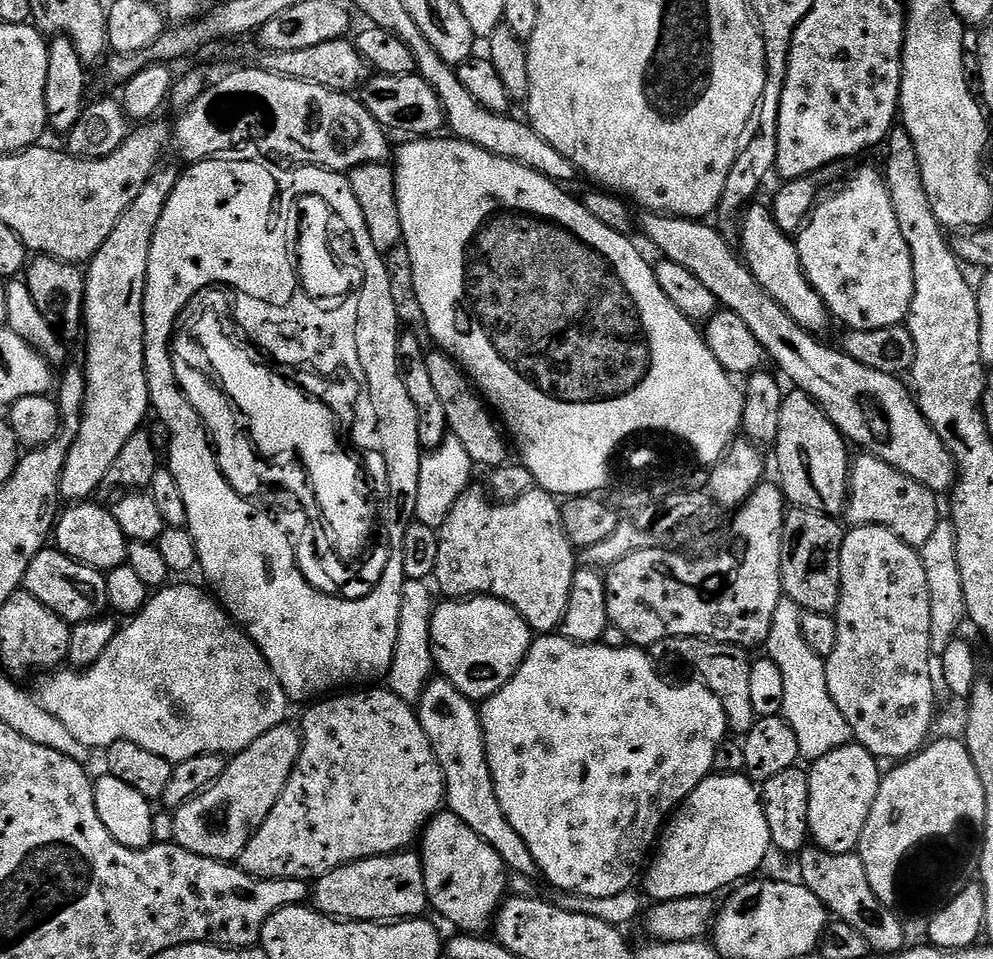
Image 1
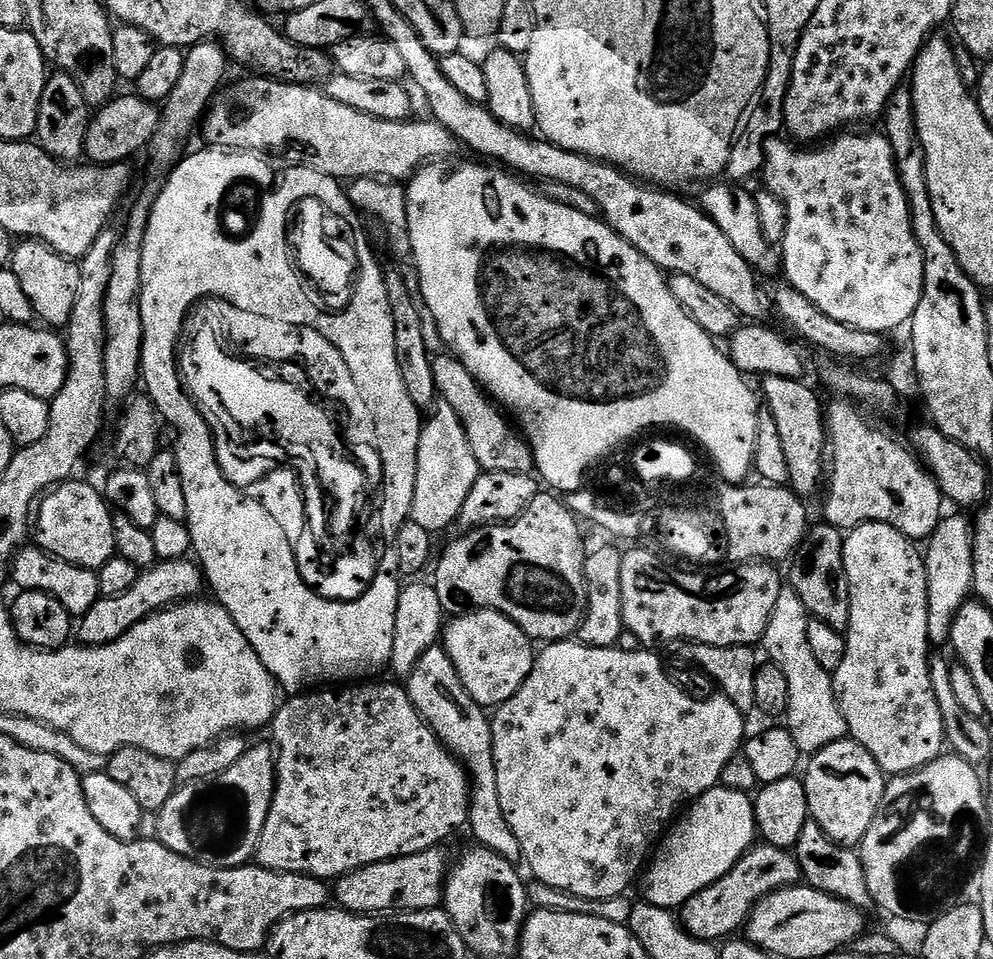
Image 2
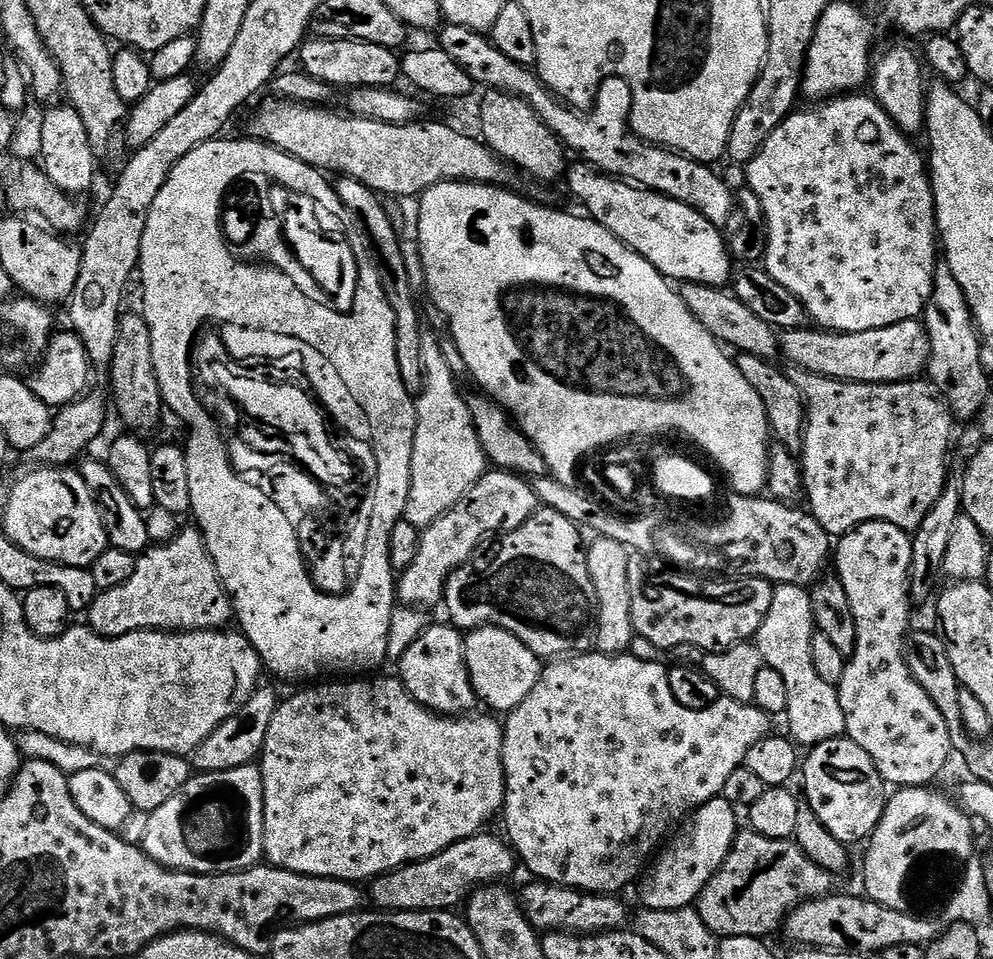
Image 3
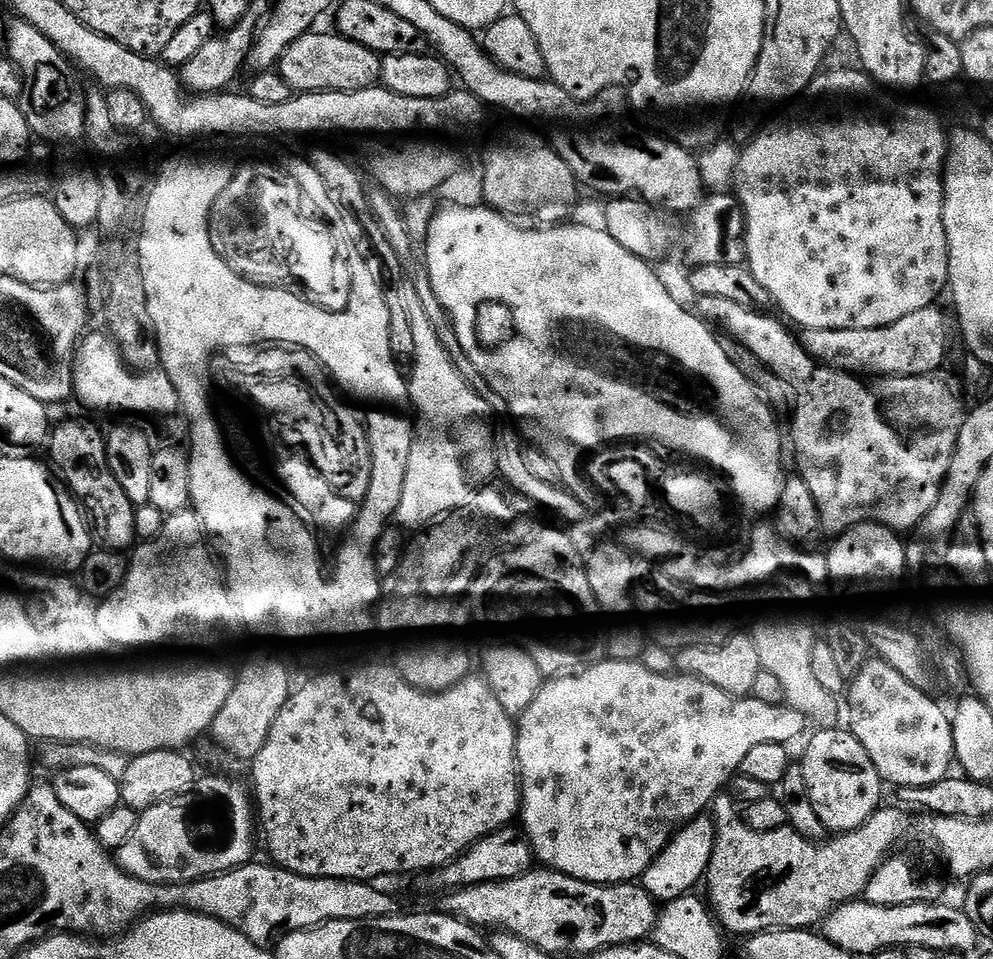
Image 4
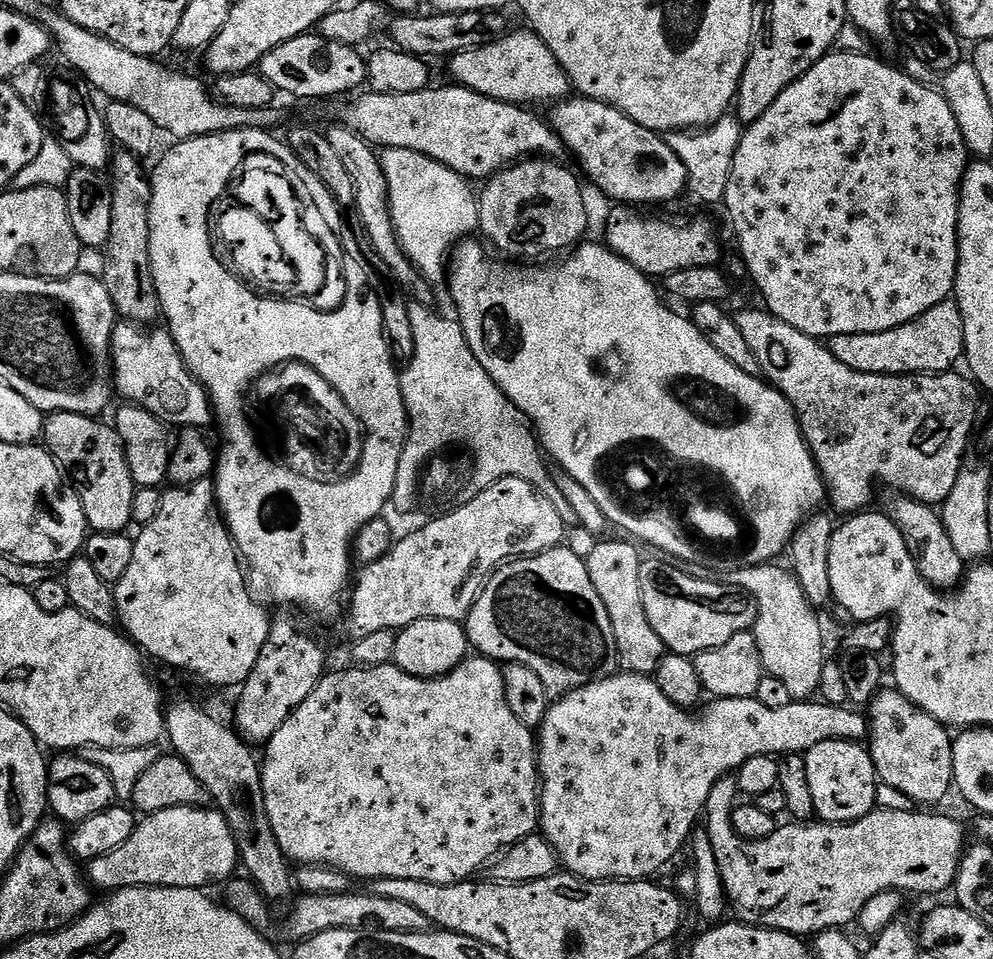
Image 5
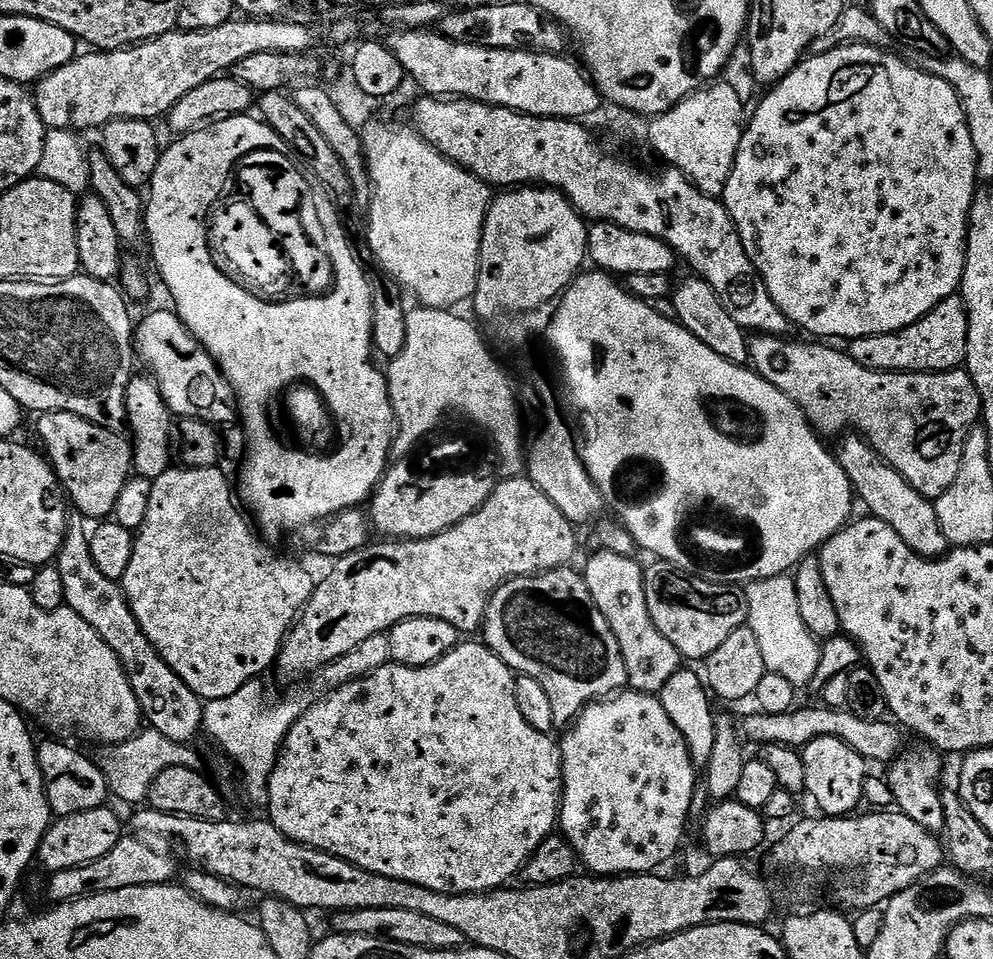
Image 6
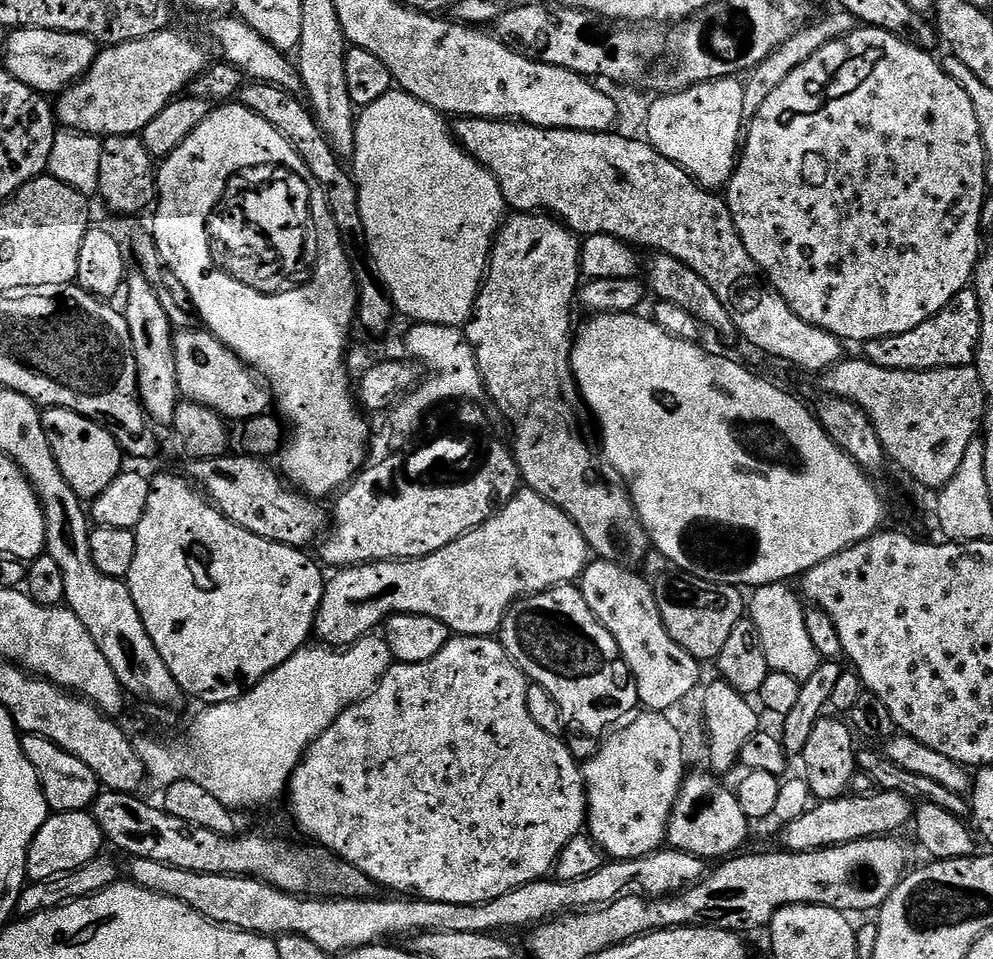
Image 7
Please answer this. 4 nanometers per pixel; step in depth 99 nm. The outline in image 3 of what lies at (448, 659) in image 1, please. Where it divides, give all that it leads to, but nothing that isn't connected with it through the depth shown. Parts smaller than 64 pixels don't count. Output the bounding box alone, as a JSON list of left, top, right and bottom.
[464,628,542,714]

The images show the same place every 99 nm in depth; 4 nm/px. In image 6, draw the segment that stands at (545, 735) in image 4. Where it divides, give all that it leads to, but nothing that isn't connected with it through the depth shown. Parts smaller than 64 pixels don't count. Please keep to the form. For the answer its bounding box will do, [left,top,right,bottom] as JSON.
[558,691,906,878]

